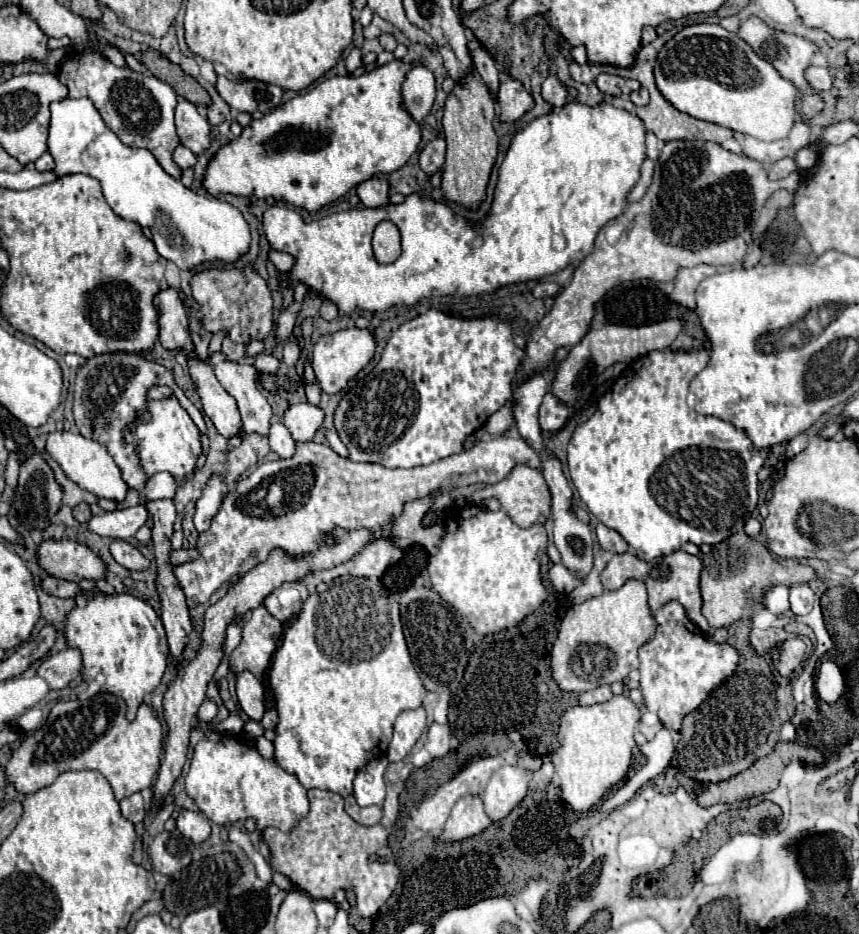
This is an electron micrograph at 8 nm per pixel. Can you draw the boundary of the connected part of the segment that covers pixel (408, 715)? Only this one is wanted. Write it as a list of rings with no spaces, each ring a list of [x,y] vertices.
[[[423,709],[403,711],[395,721],[395,733],[393,733],[393,739],[387,749],[389,761],[405,759],[409,755],[409,751],[413,749],[413,745],[417,743],[417,739],[421,737],[425,725],[427,725],[427,721],[425,721]]]

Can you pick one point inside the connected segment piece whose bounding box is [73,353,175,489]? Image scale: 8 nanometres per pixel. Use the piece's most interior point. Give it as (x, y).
(110, 393)

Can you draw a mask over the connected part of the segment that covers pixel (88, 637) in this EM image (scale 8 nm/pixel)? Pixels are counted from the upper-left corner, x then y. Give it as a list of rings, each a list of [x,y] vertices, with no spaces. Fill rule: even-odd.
[[[99,595],[89,599],[85,609],[73,609],[67,615],[65,635],[67,645],[83,653],[81,677],[91,681],[95,675],[103,673],[107,681],[101,691],[123,697],[127,703],[127,717],[133,719],[145,695],[159,685],[167,669],[169,645],[157,613],[133,595]]]

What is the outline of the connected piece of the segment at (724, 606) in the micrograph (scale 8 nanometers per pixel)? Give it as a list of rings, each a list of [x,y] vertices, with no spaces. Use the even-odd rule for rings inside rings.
[[[745,533],[731,535],[729,539],[721,541],[713,547],[709,555],[703,557],[703,571],[701,571],[702,614],[707,619],[711,629],[727,627],[745,615],[753,617],[757,605],[761,607],[761,593],[767,585],[801,585],[815,577],[815,571],[809,565],[783,565],[771,557],[763,543],[747,537]]]

